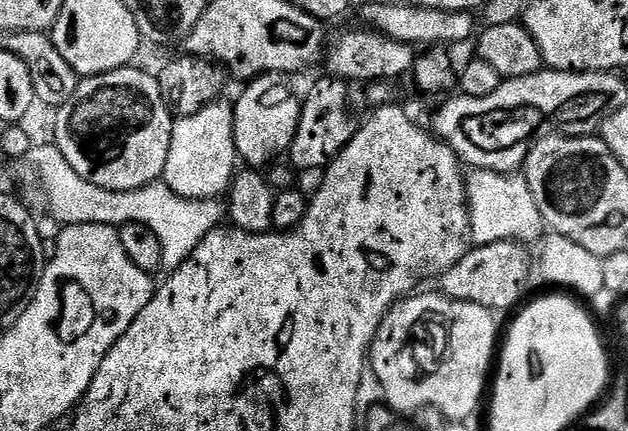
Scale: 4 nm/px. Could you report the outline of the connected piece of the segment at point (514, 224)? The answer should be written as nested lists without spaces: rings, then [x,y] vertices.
[[[488,169],[472,172],[467,177],[467,208],[471,210],[470,240],[475,245],[498,241],[538,242],[539,232],[545,229],[537,199],[533,199],[533,191],[529,191],[526,180],[519,175],[494,173]]]

